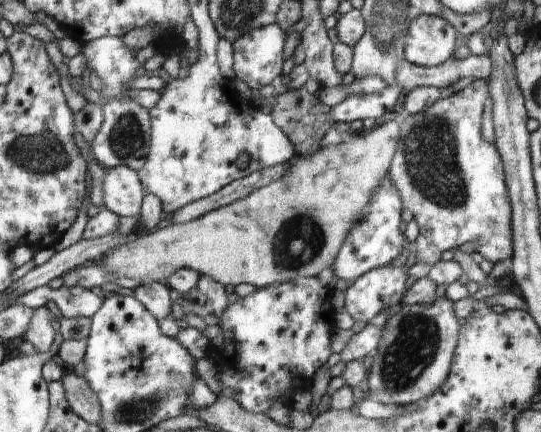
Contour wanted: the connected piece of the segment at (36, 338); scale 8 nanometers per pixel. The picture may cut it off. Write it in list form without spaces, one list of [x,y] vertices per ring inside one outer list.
[[[43,305],[43,307],[36,309],[36,314],[32,317],[26,335],[28,341],[35,347],[36,353],[46,354],[47,351],[53,349],[53,343],[57,339],[57,331],[55,331],[55,325],[53,325],[53,315],[58,315],[58,312],[53,312],[51,307]]]

